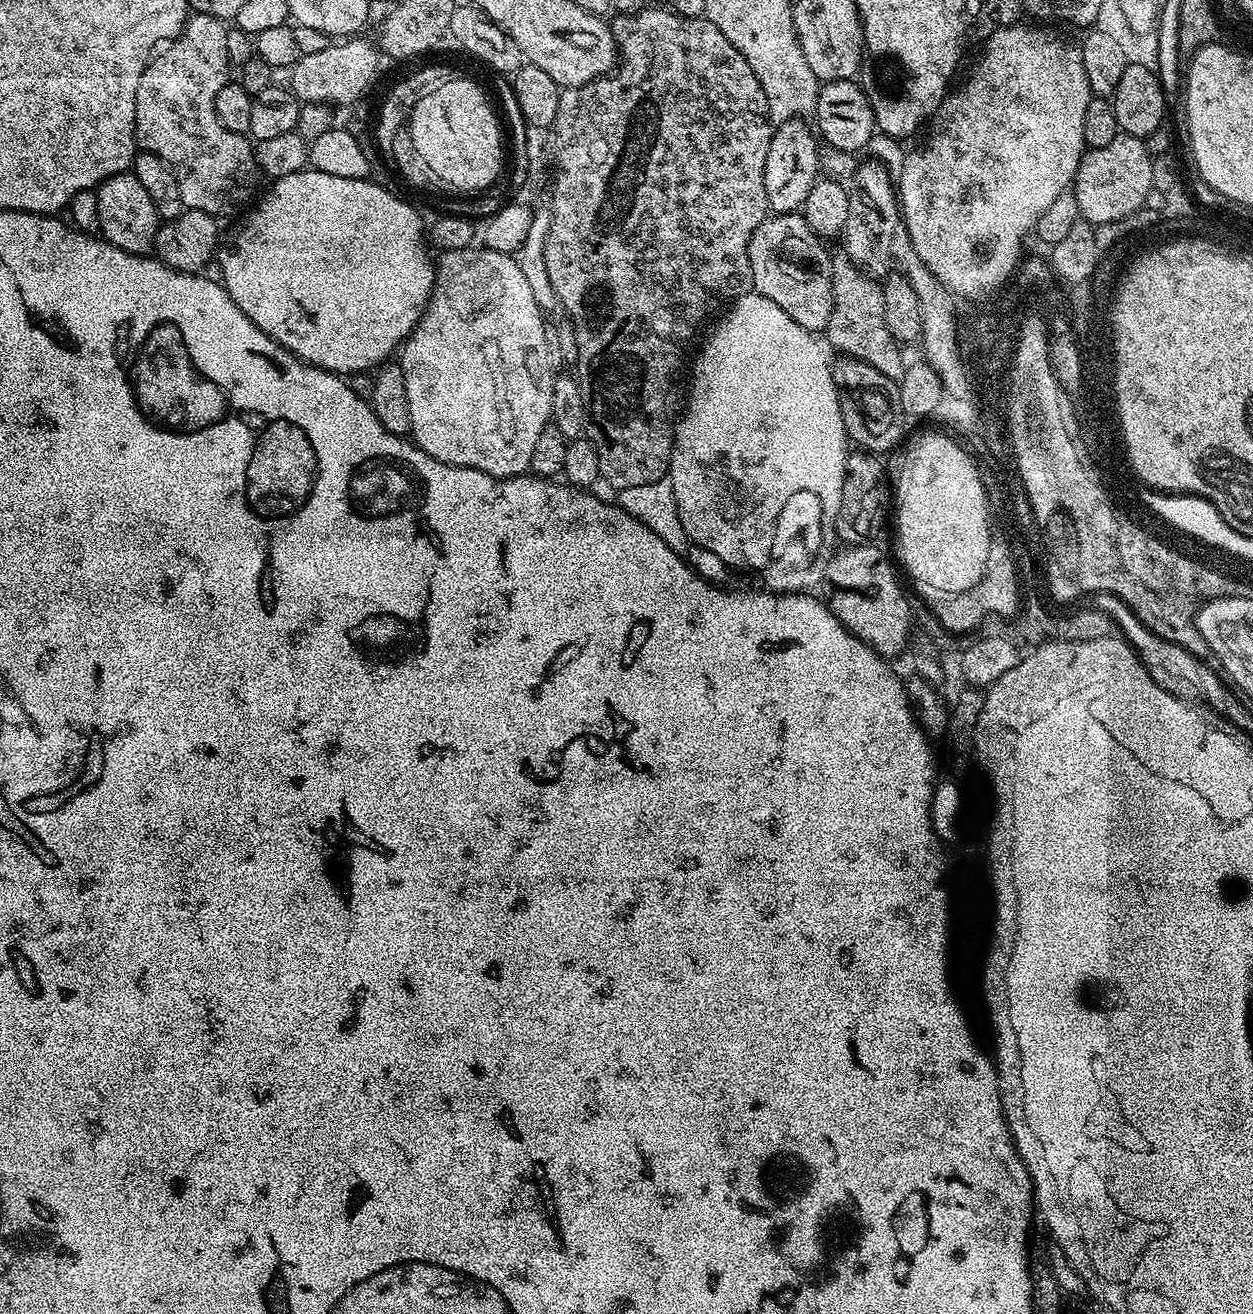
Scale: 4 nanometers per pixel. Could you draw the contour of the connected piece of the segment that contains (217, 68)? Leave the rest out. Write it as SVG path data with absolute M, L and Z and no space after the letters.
M201 12L189 15L179 36L149 60L138 81L136 95L137 145L143 151L158 154L158 158L174 170L185 209L202 210L217 218L223 217L223 212L242 207L252 195L257 195L258 169L253 141L243 132L226 130L226 126L218 122L218 114L214 110L214 98L218 98L218 90L222 90L222 86L229 84L228 72L233 71L230 54L226 54L228 29L229 25L218 18L210 18Z

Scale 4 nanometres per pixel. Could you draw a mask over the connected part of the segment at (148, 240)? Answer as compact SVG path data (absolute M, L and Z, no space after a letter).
M130 170L119 172L103 180L95 189L95 194L98 198L99 235L108 243L118 246L118 250L126 250L126 254L149 255L156 247L156 231L162 221L142 182L138 182Z

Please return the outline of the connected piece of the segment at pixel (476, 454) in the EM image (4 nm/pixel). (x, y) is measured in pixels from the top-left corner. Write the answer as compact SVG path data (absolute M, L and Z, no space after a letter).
M475 246L443 253L435 261L436 281L432 287L432 294L428 298L428 304L424 308L424 316L417 322L416 328L399 349L398 363L402 374L406 374L406 399L410 401L410 422L412 423L410 436L417 448L421 448L426 454L430 454L430 458L443 464L473 468L487 473L516 472L519 476L523 476L530 469L530 454L534 454L538 434L542 434L542 430L552 419L554 364L550 359L550 332L548 334L544 329L544 316L540 313L536 292L532 289L527 274L512 260L515 259L509 253Z

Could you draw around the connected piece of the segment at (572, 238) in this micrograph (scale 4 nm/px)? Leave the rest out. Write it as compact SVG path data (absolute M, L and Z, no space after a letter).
M646 6L636 16L617 15L615 19L610 27L616 40L618 67L581 88L567 89L558 102L558 114L550 129L556 177L552 180L548 237L542 241L548 284L560 299L568 315L567 323L572 326L577 339L574 375L589 414L584 431L598 454L600 480L612 490L617 485L656 480L656 476L664 472L668 440L672 440L672 380L676 380L676 368L680 368L680 352L684 352L684 340L692 336L692 328L700 326L700 316L704 316L708 308L716 308L719 300L726 302L732 294L738 294L746 271L750 271L749 256L744 256L744 249L749 247L754 230L770 212L764 175L766 153L770 151L774 131L773 121L768 118L764 91L754 70L750 70L750 62L746 62L714 22L698 16L679 16L664 6Z

